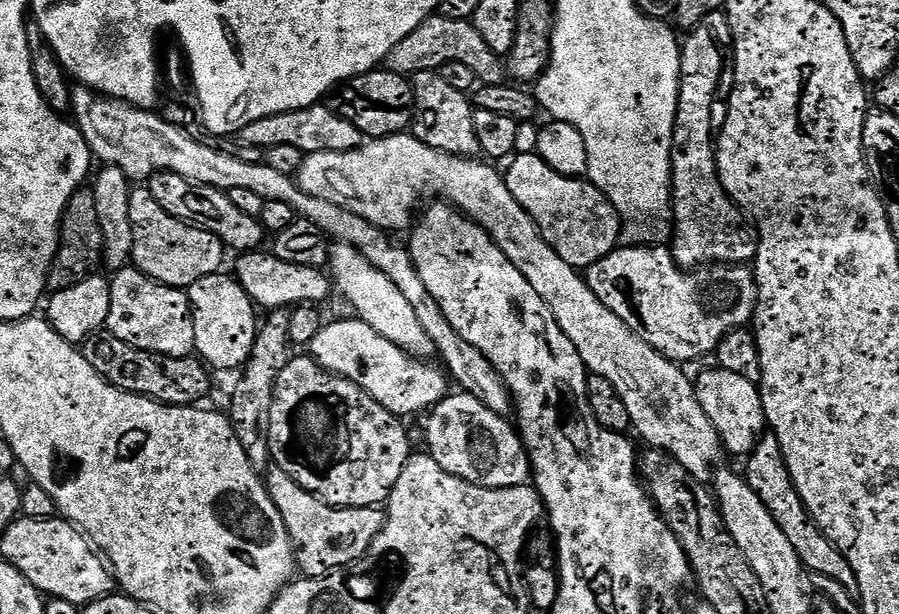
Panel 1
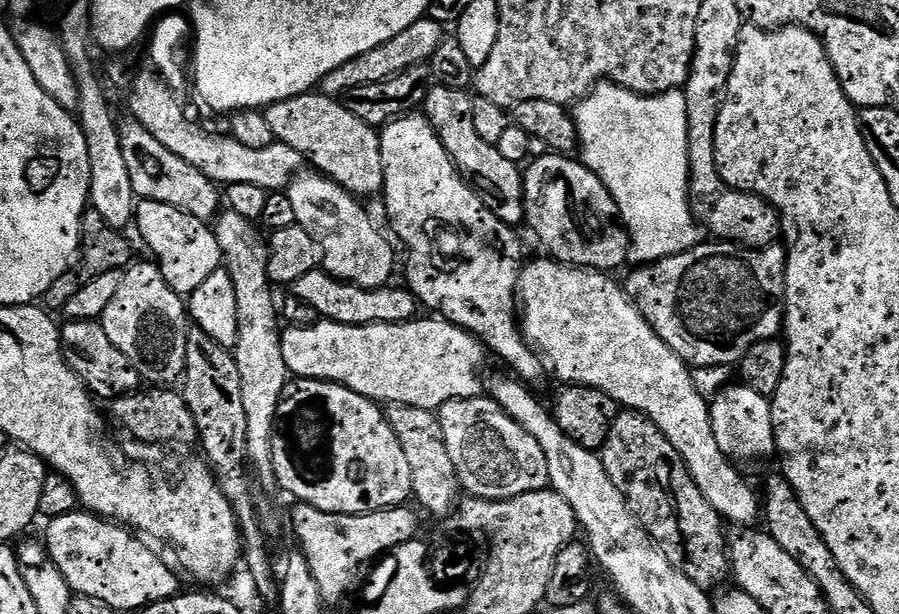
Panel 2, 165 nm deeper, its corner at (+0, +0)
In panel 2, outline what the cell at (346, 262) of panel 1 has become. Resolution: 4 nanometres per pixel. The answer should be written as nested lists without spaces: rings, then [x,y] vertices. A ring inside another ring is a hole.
[[[304,170],[293,176],[286,191],[294,205],[297,224],[302,230],[311,232],[320,243],[323,271],[360,288],[382,288],[391,281],[388,279],[396,268],[393,241],[388,241],[376,229],[375,222],[368,217],[357,197],[315,170]]]

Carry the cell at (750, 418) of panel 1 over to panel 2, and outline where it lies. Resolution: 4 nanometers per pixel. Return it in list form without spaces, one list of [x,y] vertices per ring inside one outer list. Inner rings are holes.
[[[736,382],[728,386],[711,399],[711,429],[718,441],[718,448],[729,460],[743,464],[746,460],[766,458],[773,455],[776,439],[773,434],[773,414],[771,401],[757,391]]]

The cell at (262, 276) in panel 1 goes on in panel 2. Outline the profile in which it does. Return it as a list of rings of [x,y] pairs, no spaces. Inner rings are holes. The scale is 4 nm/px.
[[[323,270],[302,274],[298,282],[290,285],[291,295],[302,298],[309,306],[314,306],[317,317],[333,320],[335,324],[362,326],[363,324],[403,324],[417,315],[418,301],[407,287],[360,288],[357,284],[348,284],[338,280]]]

